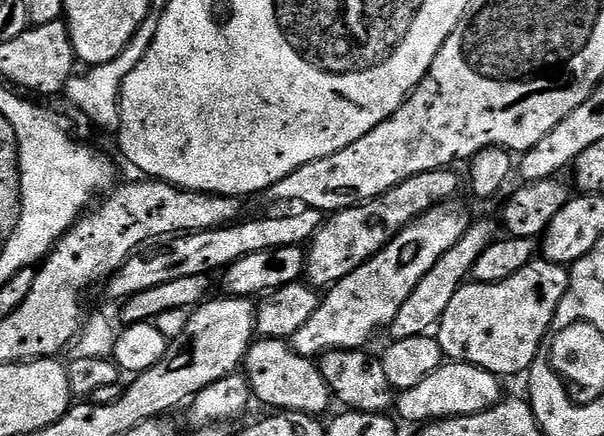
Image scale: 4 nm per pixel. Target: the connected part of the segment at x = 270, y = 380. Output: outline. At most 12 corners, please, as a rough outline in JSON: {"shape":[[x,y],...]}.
{"shape":[[257,338],[242,364],[268,409],[323,416],[332,390],[282,339]]}

